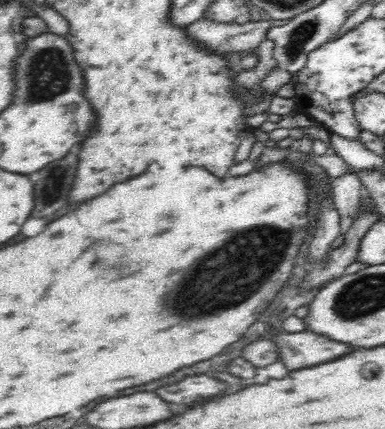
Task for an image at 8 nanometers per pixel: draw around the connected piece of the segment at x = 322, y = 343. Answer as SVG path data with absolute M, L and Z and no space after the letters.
M310 330L298 332L298 334L280 334L275 341L280 346L284 364L290 370L326 364L358 348L352 344L330 340L326 334L316 334Z

